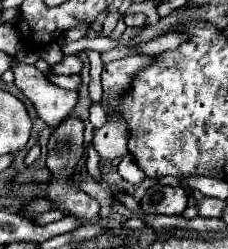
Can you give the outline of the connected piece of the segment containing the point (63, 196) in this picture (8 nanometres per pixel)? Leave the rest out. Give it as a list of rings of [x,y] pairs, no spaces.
[[[66,119],[52,131],[52,135],[48,139],[48,159],[46,159],[46,167],[52,175],[52,179],[48,183],[46,197],[48,197],[48,201],[56,203],[58,205],[56,209],[62,211],[64,215],[74,217],[84,223],[96,223],[100,219],[98,201],[72,185],[72,175],[76,173],[76,165],[84,155],[84,135],[82,133],[84,133],[82,119]]]

